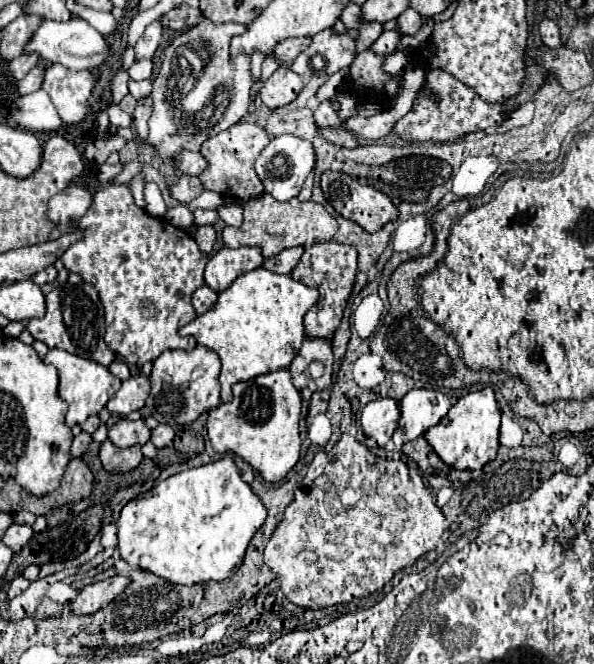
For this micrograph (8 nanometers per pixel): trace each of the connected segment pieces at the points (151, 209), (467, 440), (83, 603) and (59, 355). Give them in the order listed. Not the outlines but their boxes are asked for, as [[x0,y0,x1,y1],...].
[[145,183,165,219],[425,387,501,469],[71,575,129,615],[43,349,121,427]]

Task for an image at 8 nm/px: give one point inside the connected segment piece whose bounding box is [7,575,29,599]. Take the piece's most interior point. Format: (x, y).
(19, 584)

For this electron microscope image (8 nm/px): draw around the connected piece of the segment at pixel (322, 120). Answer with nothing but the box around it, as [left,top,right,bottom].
[315,101,347,127]

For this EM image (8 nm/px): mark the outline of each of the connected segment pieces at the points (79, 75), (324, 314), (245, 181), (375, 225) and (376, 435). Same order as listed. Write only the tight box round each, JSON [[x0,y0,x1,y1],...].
[[41,65,95,123],[291,241,357,339],[199,121,269,201],[321,171,399,233],[361,397,399,447]]

